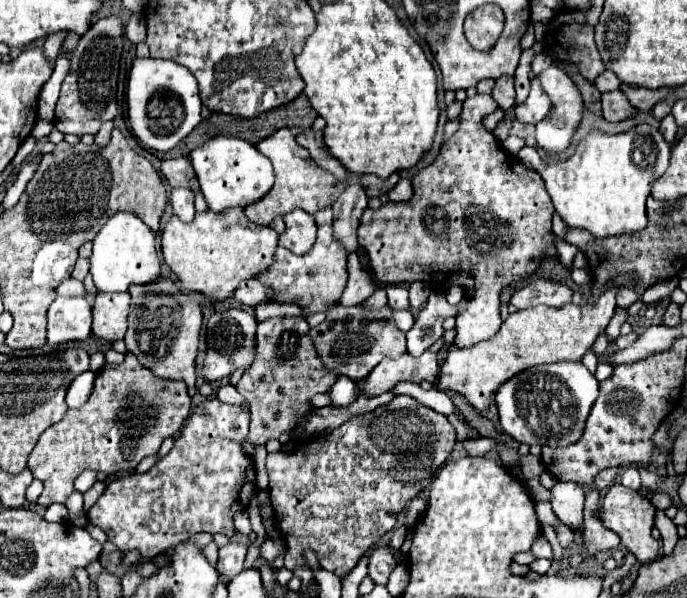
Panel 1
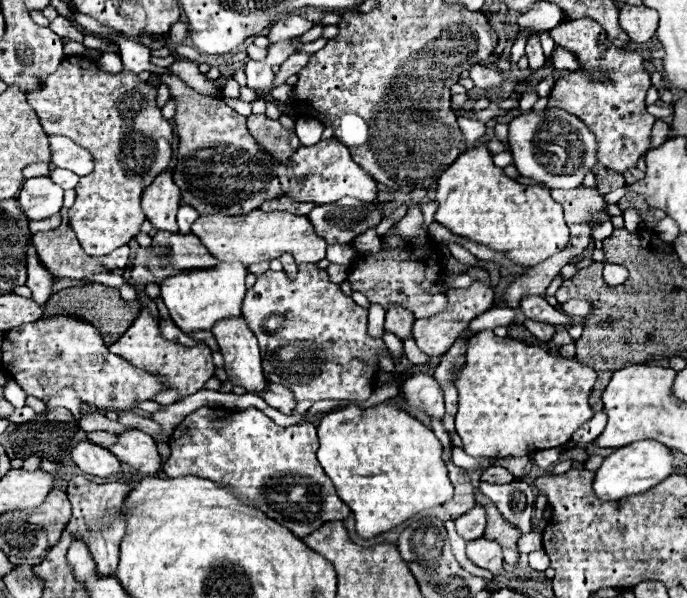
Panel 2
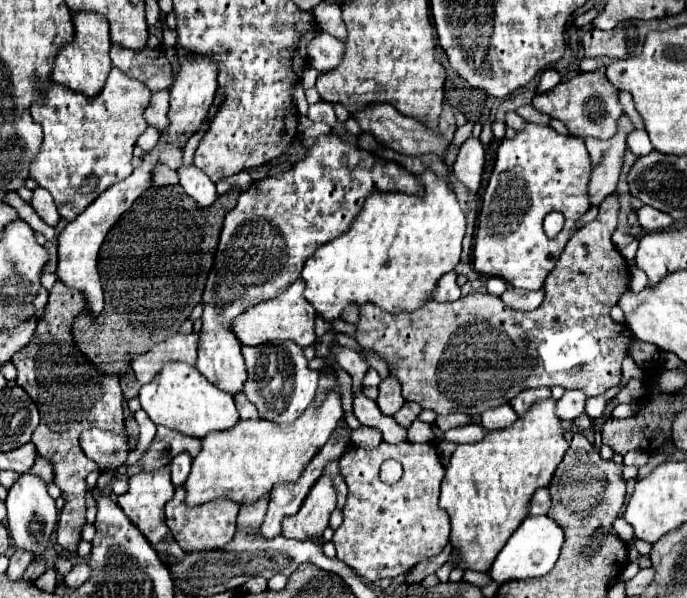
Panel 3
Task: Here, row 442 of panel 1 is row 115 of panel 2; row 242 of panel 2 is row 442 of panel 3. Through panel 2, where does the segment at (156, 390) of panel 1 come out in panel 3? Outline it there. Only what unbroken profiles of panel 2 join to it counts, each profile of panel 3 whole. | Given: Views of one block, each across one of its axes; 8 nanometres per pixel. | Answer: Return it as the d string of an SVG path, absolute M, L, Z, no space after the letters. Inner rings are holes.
M100 428L84 430L80 436L80 446L84 454L100 466L100 470L118 468L128 458L128 438Z

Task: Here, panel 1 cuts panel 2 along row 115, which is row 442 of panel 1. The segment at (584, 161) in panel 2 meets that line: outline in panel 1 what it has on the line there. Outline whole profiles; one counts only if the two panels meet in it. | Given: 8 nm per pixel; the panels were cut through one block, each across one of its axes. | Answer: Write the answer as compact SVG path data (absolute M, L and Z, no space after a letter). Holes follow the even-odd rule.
M560 360L544 366L534 366L518 372L496 390L496 406L500 414L500 426L506 434L526 444L550 444L568 446L582 436L588 412L598 398L598 380L582 364L572 360Z

